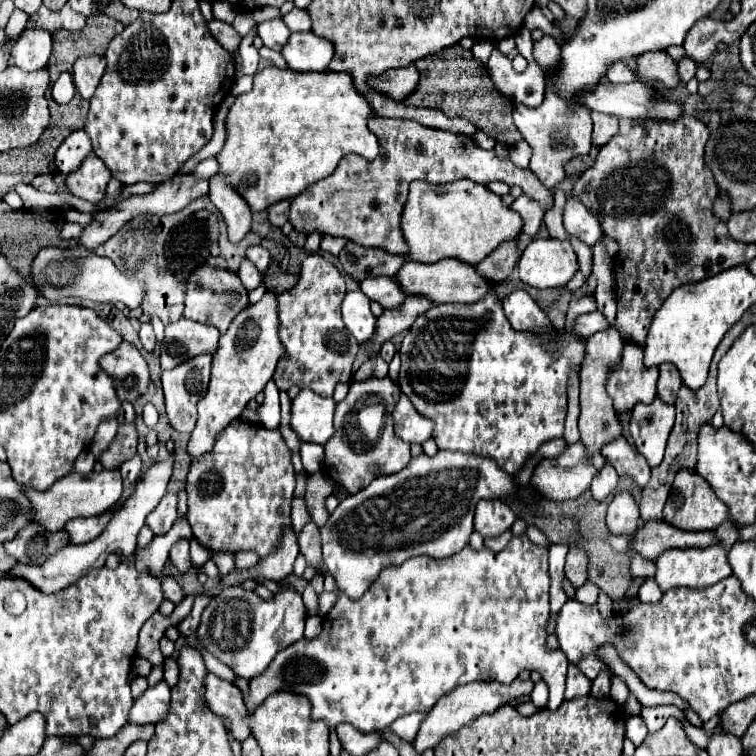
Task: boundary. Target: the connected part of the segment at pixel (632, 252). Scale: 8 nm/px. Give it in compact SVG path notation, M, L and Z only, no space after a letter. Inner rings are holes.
M685 115L673 123L651 119L635 123L627 133L617 133L601 147L595 165L587 169L573 187L573 195L603 221L603 233L619 243L619 261L615 261L615 329L623 339L633 339L639 345L645 345L653 315L673 289L683 283L703 281L733 265L743 265L751 259L751 251L755 251L745 243L733 241L727 233L727 225L713 213L719 191L713 173L705 167L707 139L707 125L697 117Z

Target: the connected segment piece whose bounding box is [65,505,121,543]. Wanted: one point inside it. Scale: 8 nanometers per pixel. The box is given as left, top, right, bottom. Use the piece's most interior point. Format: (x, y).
(80, 530)

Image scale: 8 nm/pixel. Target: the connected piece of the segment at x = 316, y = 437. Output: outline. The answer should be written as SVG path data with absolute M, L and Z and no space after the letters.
M303 389L293 399L291 427L301 441L325 445L335 433L333 413L335 401L331 397L321 397L309 389Z

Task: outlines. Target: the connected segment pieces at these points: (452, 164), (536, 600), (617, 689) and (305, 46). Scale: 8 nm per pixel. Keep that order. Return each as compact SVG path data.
M383 117L371 119L369 127L379 139L379 157L375 161L367 161L361 155L345 155L329 177L313 183L313 187L307 187L301 195L293 197L289 221L297 231L321 231L323 235L351 239L363 247L377 247L405 255L407 245L399 229L399 219L407 201L407 185L415 179L427 183L451 183L457 179L471 179L481 185L487 185L489 181L515 183L525 195L539 201L545 211L549 211L555 203L551 189L541 185L529 169L519 169L509 159L501 161L495 151L485 151L473 145L473 139L467 135L429 129L415 121Z
M515 535L509 545L495 553L491 549L481 549L481 551L473 551L471 547L463 547L459 553L445 557L445 559L429 559L429 557L411 557L401 565L389 565L385 567L377 581L369 587L369 591L353 601L349 599L343 591L337 593L337 603L333 605L333 609L327 613L327 617L323 619L323 631L319 637L315 639L301 639L293 645L289 645L287 649L279 651L277 657L271 661L271 665L267 667L265 673L261 673L259 677L249 681L249 695L245 695L245 705L249 711L253 711L257 705L263 703L263 699L267 695L271 695L273 691L293 691L299 695L307 695L311 699L313 705L313 717L315 719L325 719L329 723L329 727L337 727L341 723L351 723L355 729L359 729L361 733L371 733L371 731L381 731L385 727L389 727L397 717L403 717L407 713L427 713L431 711L431 707L445 695L449 695L449 691L453 691L453 687L461 687L467 683L475 683L475 681L499 681L499 683L511 683L517 679L519 671L529 669L529 671L539 671L541 679L549 685L549 703L547 707L551 711L555 711L565 700L565 675L567 675L567 657L561 649L551 651L547 647L547 623L549 623L551 611L549 611L549 573L547 573L547 547L539 547L533 541L529 541L527 535Z
M613 677L611 680L610 697L617 703L622 704L626 701L629 694L629 689L625 683L619 677Z
M293 33L283 57L293 71L327 71L333 61L333 45L313 33Z

